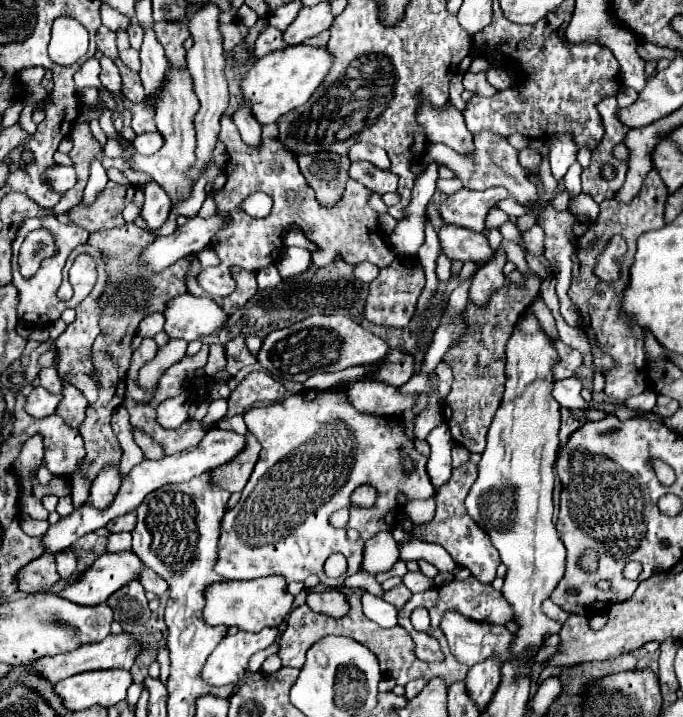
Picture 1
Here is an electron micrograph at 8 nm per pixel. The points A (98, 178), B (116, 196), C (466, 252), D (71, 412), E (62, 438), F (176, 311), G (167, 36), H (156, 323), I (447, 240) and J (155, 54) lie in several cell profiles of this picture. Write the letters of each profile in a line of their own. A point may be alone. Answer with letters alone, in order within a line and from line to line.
A
B
C I
D
E
F
G
H
J

